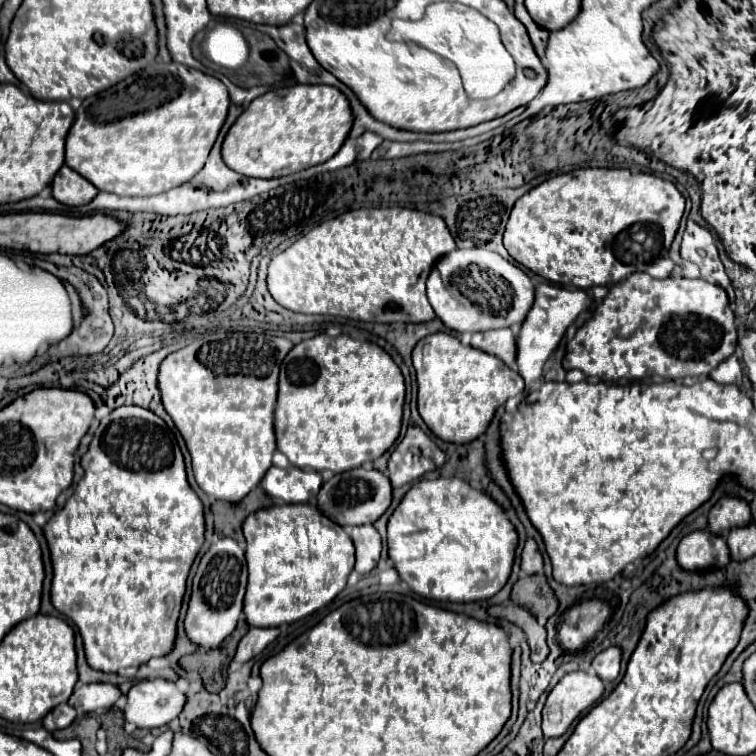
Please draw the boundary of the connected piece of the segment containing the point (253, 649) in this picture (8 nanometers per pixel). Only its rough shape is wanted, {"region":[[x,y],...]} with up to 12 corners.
{"region":[[250,629],[238,643],[244,663],[278,637],[278,629]]}

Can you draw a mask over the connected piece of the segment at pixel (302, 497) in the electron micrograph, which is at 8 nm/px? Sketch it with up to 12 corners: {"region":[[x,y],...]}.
{"region":[[270,467],[264,493],[316,505],[322,477],[308,469]]}

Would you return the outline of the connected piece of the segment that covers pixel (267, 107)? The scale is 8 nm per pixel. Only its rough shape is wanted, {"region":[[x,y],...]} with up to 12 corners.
{"region":[[330,85],[256,97],[222,159],[246,177],[328,161],[352,127]]}

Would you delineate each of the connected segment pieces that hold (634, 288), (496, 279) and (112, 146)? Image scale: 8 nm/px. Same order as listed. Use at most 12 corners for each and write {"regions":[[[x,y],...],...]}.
{"regions":[[[634,273],[562,367],[700,377],[734,353],[726,291]],[[454,249],[426,281],[458,333],[516,329],[530,277],[498,253]],[[150,63],[86,97],[66,165],[98,191],[190,181],[226,119],[212,75]]]}

